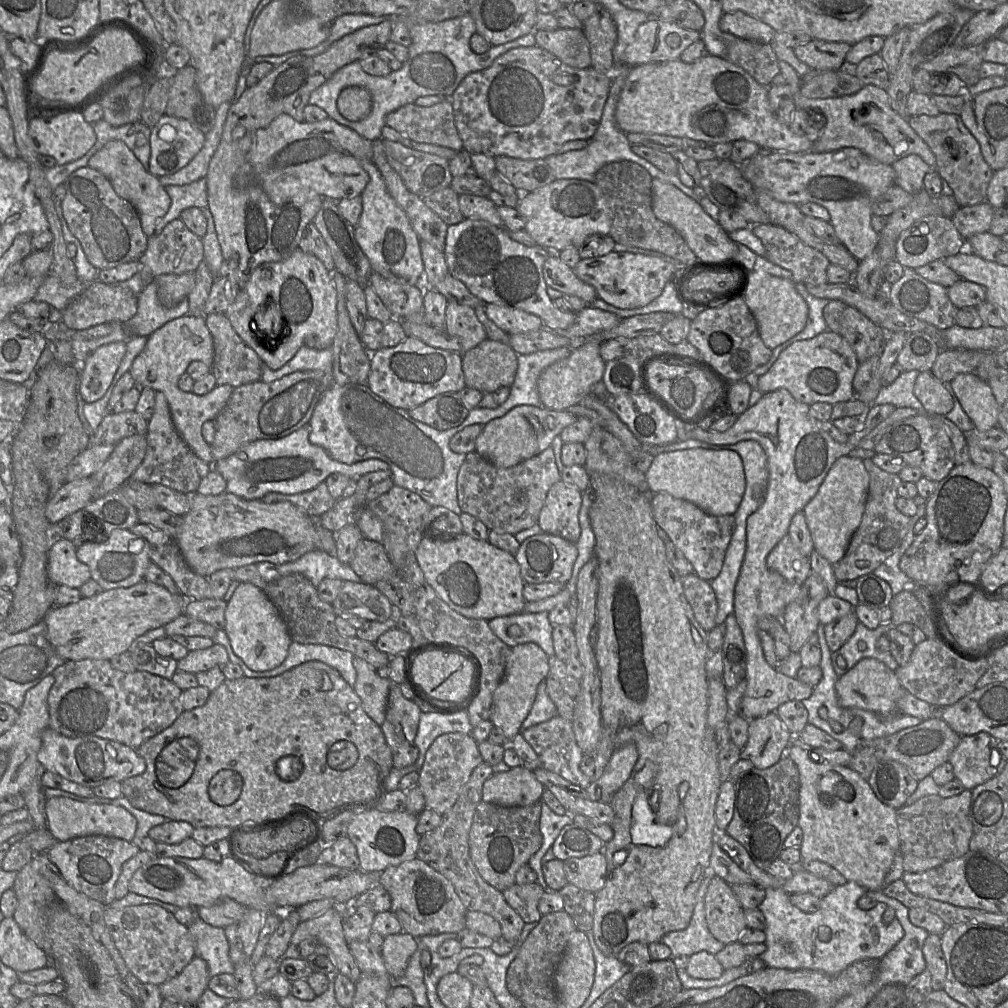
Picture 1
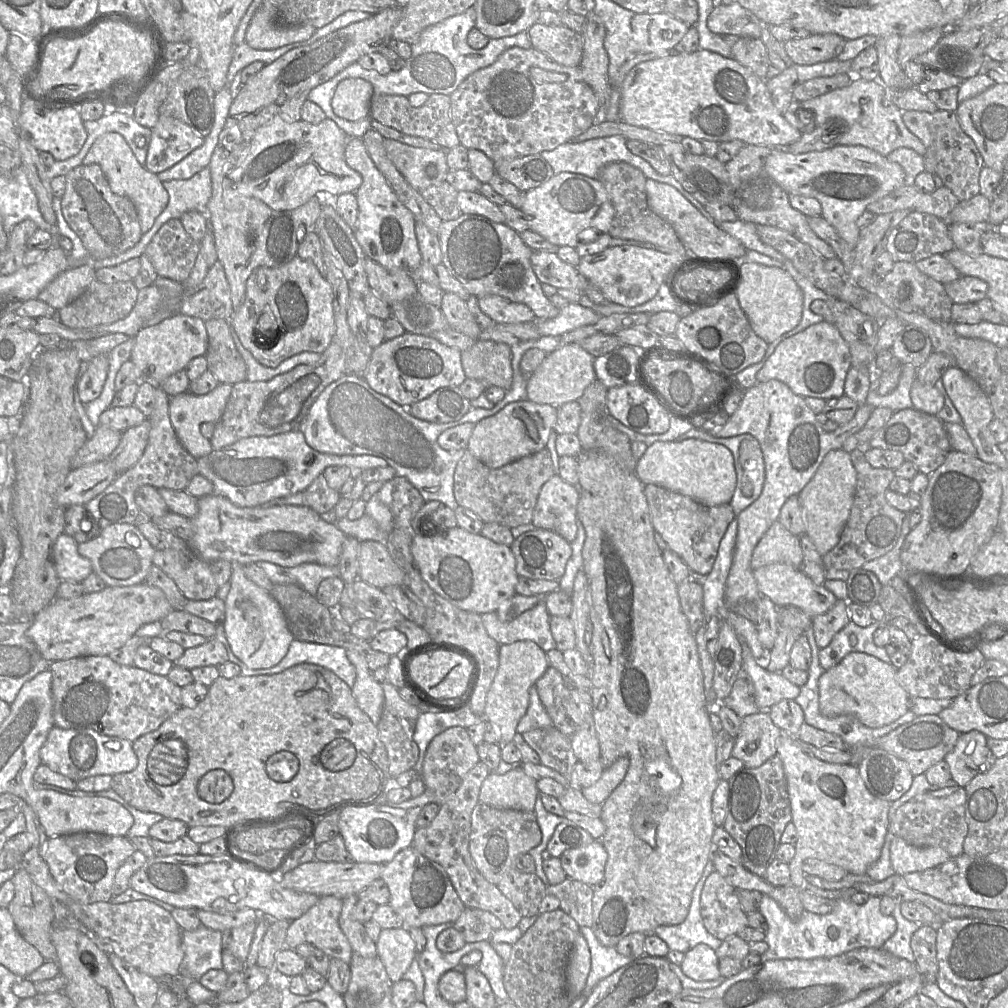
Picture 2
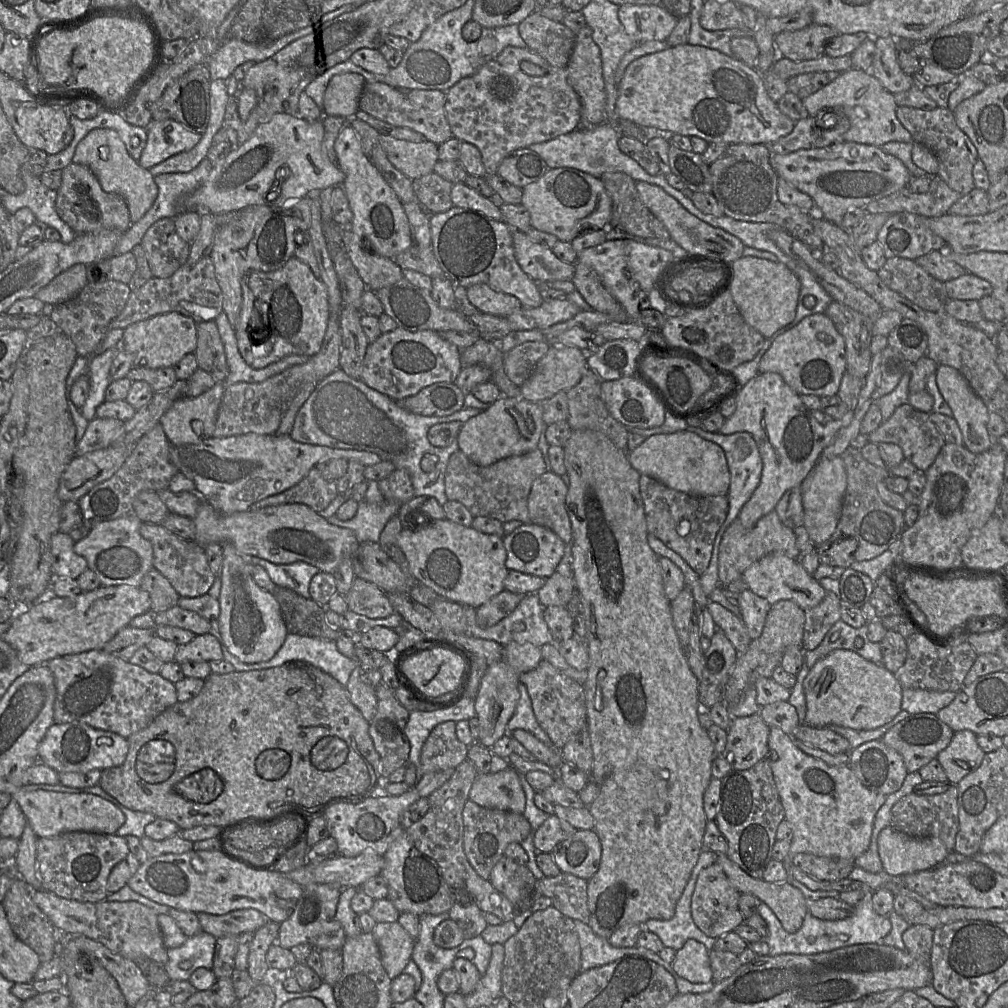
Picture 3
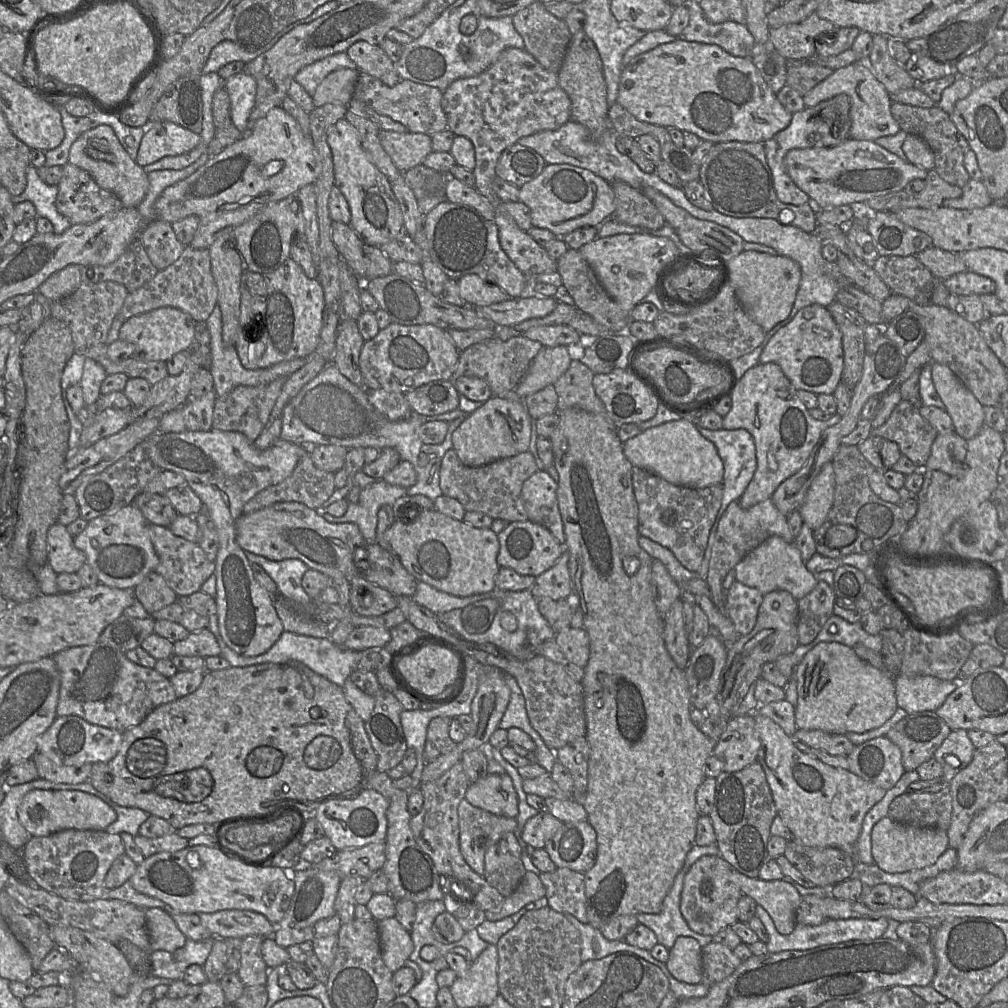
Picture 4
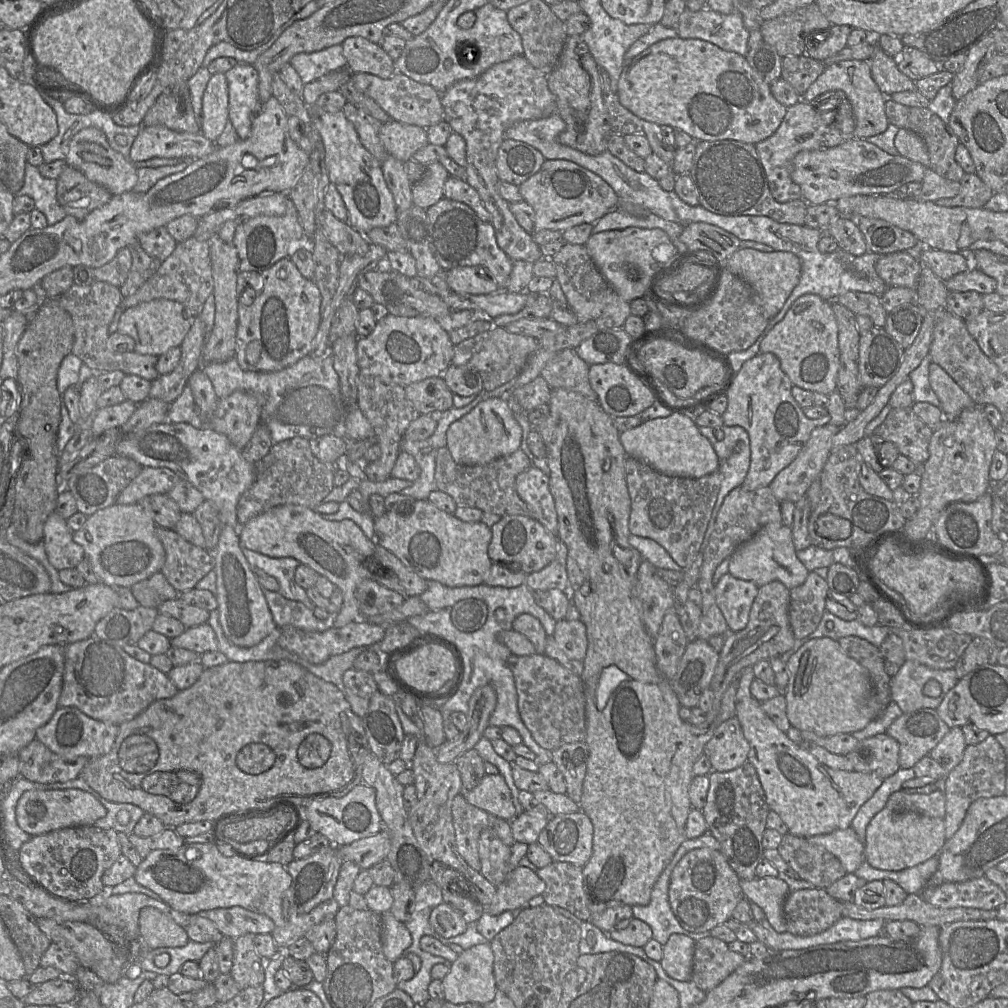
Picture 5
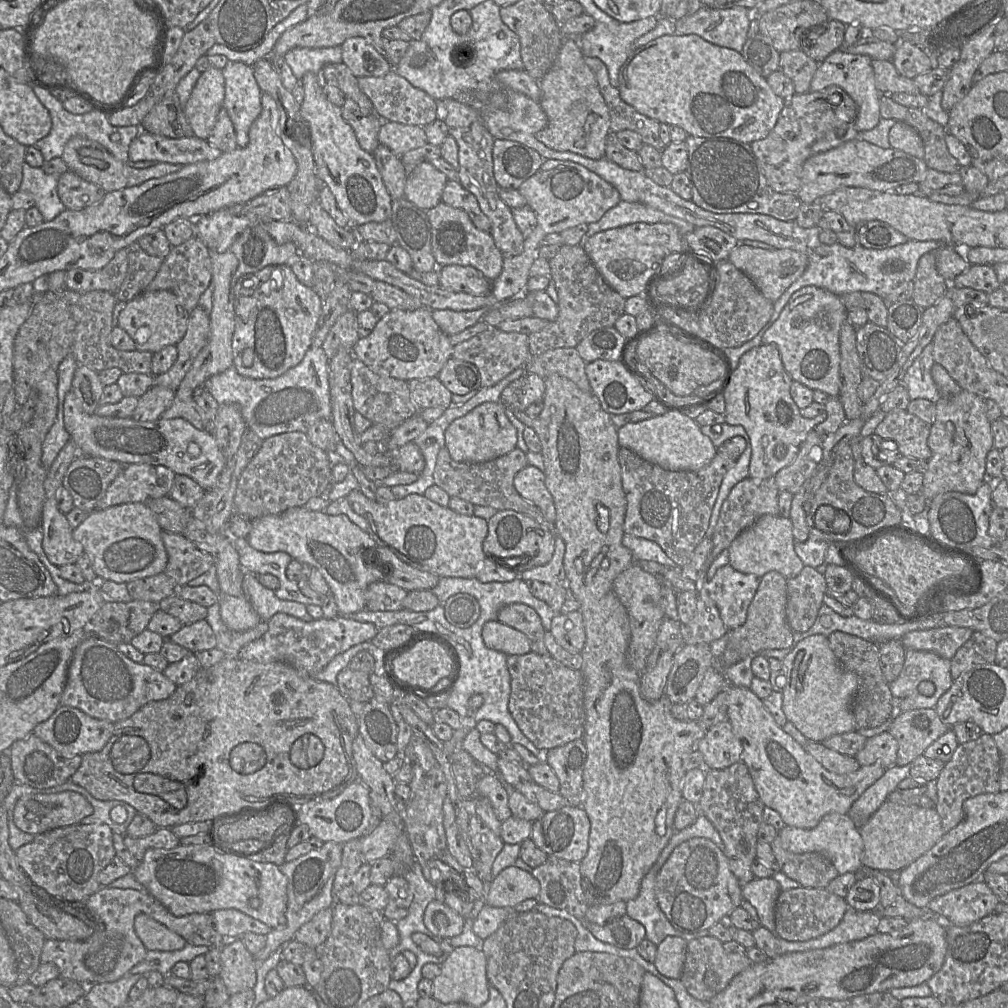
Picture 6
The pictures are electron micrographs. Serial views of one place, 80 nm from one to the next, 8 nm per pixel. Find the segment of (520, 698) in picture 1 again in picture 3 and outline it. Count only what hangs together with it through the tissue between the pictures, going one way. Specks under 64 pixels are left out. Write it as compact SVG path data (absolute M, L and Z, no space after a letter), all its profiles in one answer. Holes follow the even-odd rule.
M511 641L503 646L501 659L488 666L475 698L475 712L480 724L480 735L476 742L491 748L498 739L507 733L507 723L513 716L520 698L519 677L521 674L535 669L542 660L540 648L531 643L519 644Z

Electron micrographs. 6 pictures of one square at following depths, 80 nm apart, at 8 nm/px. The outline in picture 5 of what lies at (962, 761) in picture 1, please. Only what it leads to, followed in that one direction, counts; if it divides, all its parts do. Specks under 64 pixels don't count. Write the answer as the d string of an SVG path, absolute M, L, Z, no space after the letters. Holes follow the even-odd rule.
M961 727L951 728L943 739L929 752L947 774L962 760L967 744Z

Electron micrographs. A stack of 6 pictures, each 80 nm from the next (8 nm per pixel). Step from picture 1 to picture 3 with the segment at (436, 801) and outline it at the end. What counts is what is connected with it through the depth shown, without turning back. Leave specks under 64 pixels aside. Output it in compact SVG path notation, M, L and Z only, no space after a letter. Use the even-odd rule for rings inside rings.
M456 722L436 725L424 742L420 755L423 774L455 769L467 759L468 746L456 736Z

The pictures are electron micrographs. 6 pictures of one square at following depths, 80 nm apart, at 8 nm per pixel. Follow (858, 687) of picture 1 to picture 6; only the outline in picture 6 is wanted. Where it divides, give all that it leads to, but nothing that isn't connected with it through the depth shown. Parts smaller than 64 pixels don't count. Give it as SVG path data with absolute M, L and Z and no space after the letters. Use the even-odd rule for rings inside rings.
M818 634L801 640L782 660L782 664L786 677L782 690L783 712L809 741L821 743L834 735L856 731L852 706L859 678L841 666L827 637Z

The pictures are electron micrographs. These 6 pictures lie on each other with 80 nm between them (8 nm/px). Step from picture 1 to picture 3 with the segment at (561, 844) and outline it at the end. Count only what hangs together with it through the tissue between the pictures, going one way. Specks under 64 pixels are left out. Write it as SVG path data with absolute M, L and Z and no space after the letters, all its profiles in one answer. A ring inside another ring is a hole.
M550 815L533 834L533 843L539 852L551 853L553 848L578 829L556 815Z

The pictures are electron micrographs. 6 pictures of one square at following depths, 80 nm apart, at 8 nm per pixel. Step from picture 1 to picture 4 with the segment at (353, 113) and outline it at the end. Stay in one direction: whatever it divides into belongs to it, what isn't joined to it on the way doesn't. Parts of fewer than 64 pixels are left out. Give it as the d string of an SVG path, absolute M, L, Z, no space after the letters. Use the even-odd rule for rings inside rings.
M343 68L328 74L312 95L314 106L321 107L327 103L348 106L354 96L359 73L358 70Z

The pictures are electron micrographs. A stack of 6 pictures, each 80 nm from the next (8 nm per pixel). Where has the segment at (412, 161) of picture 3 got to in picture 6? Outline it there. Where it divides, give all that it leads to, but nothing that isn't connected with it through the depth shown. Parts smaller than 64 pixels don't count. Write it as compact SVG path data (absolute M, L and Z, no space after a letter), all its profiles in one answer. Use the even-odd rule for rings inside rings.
M382 121L378 133L379 142L388 147L397 156L420 148L427 143L425 127L402 124L394 121Z

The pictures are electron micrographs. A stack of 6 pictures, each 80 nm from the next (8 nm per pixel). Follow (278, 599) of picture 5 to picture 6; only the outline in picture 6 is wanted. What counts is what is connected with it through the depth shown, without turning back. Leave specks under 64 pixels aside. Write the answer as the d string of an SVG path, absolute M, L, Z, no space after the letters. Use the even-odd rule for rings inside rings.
M244 572L242 588L260 620L267 622L276 613L285 613L303 621L313 620L306 605L277 598L275 592L261 585L252 573Z

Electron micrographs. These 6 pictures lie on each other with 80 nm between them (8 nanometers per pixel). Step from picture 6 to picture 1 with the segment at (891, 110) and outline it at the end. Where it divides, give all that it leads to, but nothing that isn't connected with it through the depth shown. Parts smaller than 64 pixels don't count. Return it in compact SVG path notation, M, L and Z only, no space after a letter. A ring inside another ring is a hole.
M939 113L937 116L911 116L908 118L908 124L935 155L936 166L934 170L952 189L953 196L960 207L973 206L986 201L987 188L994 171L984 160L978 141L966 128L959 115Z

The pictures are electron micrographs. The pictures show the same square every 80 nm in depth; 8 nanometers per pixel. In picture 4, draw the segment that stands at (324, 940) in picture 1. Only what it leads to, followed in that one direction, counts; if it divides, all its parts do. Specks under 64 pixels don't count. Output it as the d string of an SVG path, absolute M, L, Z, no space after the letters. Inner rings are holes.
M301 865L289 870L294 881L295 891L290 907L284 918L277 924L272 938L283 947L311 942L315 938L338 935L342 925L335 911L335 899L341 877L330 871L323 871L313 865Z

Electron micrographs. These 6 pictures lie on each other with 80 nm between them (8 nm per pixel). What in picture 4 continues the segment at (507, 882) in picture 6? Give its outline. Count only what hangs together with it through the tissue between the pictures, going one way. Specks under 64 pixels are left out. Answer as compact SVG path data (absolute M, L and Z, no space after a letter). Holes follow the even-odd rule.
M526 871L515 891L504 898L501 907L497 907L492 911L485 911L486 919L499 921L533 904L544 896L545 886L539 876L534 872Z

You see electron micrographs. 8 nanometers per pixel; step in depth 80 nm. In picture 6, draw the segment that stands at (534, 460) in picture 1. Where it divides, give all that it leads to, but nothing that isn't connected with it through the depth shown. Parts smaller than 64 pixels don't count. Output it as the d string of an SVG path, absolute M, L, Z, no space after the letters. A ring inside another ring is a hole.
M446 447L440 449L434 470L434 483L450 497L461 498L473 505L488 506L498 511L513 510L529 516L539 524L547 527L556 535L555 524L549 522L540 509L523 499L514 487L515 475L528 465L526 454L518 448L492 461L477 464L454 461Z

